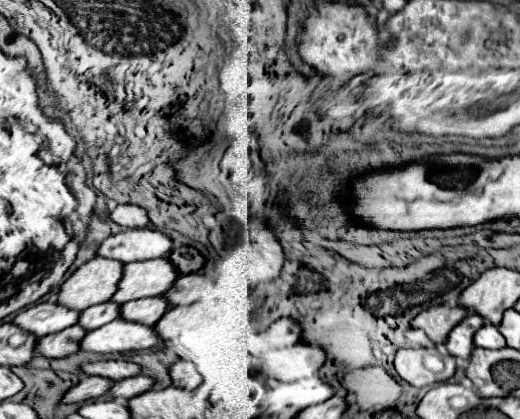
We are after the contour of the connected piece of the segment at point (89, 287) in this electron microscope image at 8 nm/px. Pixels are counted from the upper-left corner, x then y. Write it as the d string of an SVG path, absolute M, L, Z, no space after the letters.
M96 255L66 279L60 287L58 303L74 311L84 311L108 301L122 279L122 267L124 265L118 261Z

